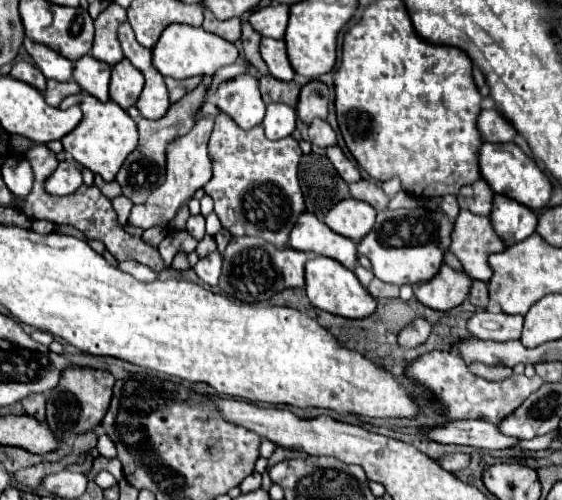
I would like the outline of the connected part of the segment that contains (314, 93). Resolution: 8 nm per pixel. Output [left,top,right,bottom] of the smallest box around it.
[296,81,330,123]

